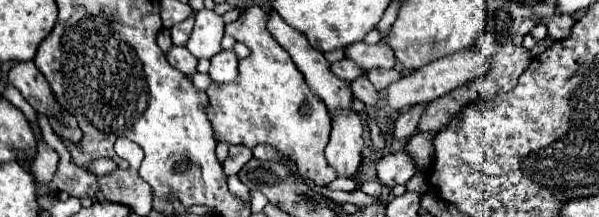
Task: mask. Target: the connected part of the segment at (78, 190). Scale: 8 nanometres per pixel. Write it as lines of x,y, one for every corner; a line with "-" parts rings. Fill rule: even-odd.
37,116
37,122
39,122
39,128
43,130
43,136
45,136
45,142
59,154
59,168
55,172
55,178
51,182
51,188
55,192
59,190
65,190
67,194
71,196
77,196
77,198
95,198
97,192
99,192
99,184
97,184
97,176
87,172
87,170
81,170
79,166
75,166
71,162
71,156
67,152
67,148
63,146
63,142
59,142
59,138
55,136
55,132
51,130
51,124
47,122
45,116

